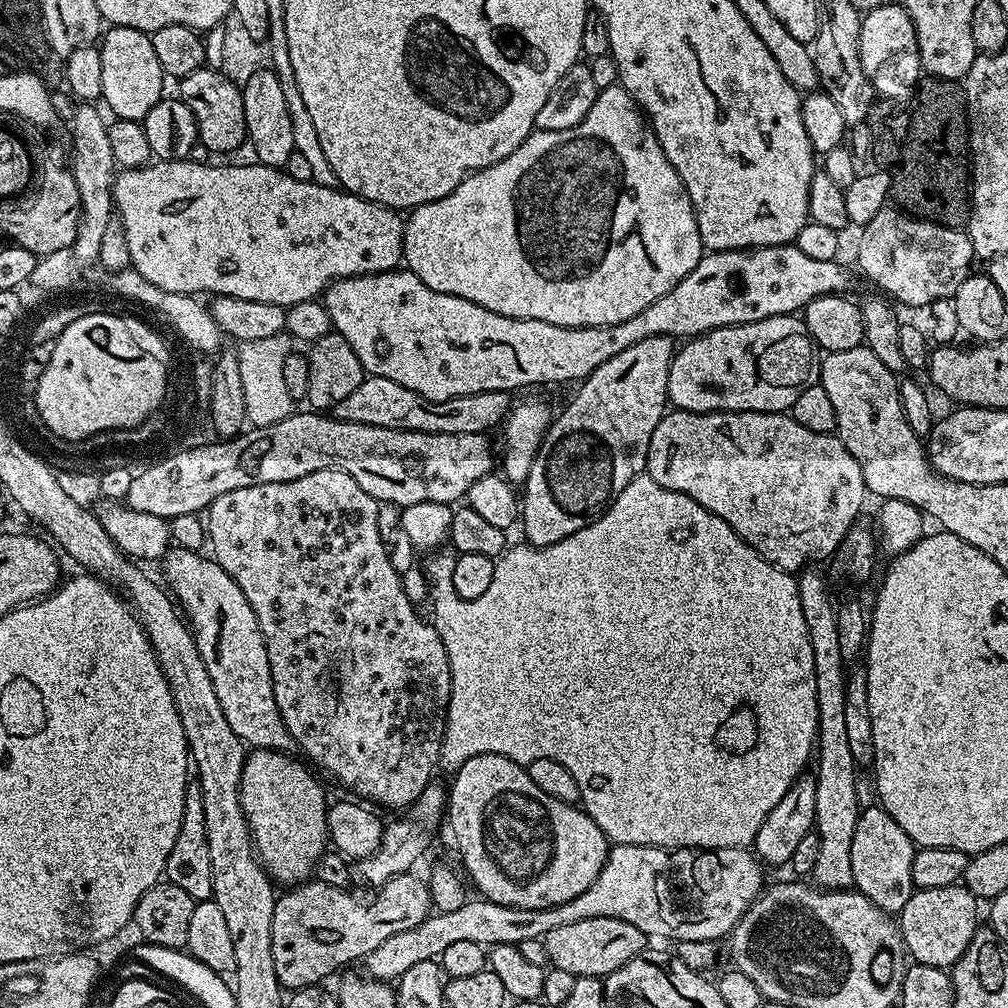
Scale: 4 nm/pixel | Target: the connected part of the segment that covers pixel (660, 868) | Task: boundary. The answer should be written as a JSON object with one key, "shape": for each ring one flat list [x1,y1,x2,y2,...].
{"shape":[[612,844,598,878,570,902,550,908,518,908,502,906,483,898,470,898,459,910,429,914,418,926,390,934,390,938,386,938,382,946,370,950,370,954,364,956,362,967,374,980,396,982,402,974,406,974,406,970,410,970,410,966,436,960,454,942,519,946,530,938,543,940,550,930,555,930,558,926,573,925,574,922,590,918,622,919,630,922,631,926,636,926,648,938,665,936,673,942,720,942,731,933,732,927,744,917,746,910,764,891,766,881,763,870,765,871,761,861,748,848,674,848,669,851,667,848,649,848,646,844]]}

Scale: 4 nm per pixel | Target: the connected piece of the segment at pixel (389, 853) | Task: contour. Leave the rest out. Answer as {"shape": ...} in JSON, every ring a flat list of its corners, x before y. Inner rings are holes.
{"shape":[[433,782,426,786,426,790,422,790,422,794,416,799,410,807,403,813,401,820,388,820,384,826,384,834,382,842,378,846,378,850,374,850,372,856,366,857,364,860,357,860,354,864,355,879,360,879,362,883,369,884,372,890,378,890,386,882,390,882,390,878,398,878,402,874,412,872,415,869,415,864,419,862,424,856,424,851,432,844,432,835,439,830,440,824,442,828,442,821,446,816,446,809,448,806,448,793,445,785,440,785,439,782]]}

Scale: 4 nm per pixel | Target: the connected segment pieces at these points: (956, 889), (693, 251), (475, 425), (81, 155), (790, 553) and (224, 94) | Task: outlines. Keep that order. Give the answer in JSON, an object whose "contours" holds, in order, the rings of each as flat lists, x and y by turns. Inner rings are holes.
{"contours":[[[963,883,938,886,934,890,915,889,910,902,906,902,906,906,902,906,898,913,900,933,909,957,918,964,951,969,958,958,966,954,970,942,976,937,976,904,977,896,964,887]],[[619,86,599,89,594,106,590,106,590,114,586,114,586,118,582,118,578,126,570,130,533,130,509,156,502,158,502,162,494,162,494,166,469,172,459,186,446,194,446,198,438,198,411,209,404,221,403,263,407,271,422,278,422,282,426,282,430,290,466,298,486,310,494,310,494,314,519,320,541,320,567,328,601,328,626,322,626,318,634,318,634,314,646,310,650,302,674,290,674,286,678,286,678,282,682,282,682,278,686,278,686,274,690,274,690,270,698,266,700,257,705,252,704,243,698,234,694,206,690,202,690,194,686,194,686,186,682,186,682,178,674,170,674,166,670,166,655,132,652,131,651,123,637,106,636,99]],[[365,375,364,381,350,394,350,398,342,398,334,409,337,420,349,420,366,426,382,426,397,428,411,432,433,432,434,434,485,434,491,428,499,429,508,416,510,396,506,392,483,392,482,394,466,394,458,398,450,398,442,402,434,402,414,390,406,390,406,386,398,386,398,382,390,382,390,378]],[[80,102,75,105,73,114,76,148,76,174,73,178,80,195,80,225,71,250,81,261,91,262,98,261,106,226,114,219,112,186,118,175,118,166,114,162,113,152,110,151,109,121,104,120,105,113,100,113,96,107,97,105,92,102]],[[669,411,658,422,658,427,654,429,654,434,650,438,646,474,650,478,654,478,654,482,658,482,658,486,662,486,666,490,674,490,678,494,686,494,686,498,694,498,694,502,698,502,698,506,710,510,710,514,718,514,718,518,722,518,722,522,726,522,726,526,730,526,734,530,734,534,741,536,762,559,778,566,783,572,793,574,799,573,801,569,813,562,820,562,816,560,826,559,825,561,827,561,829,558,835,557,836,549,840,547,840,543,853,524,857,523,859,516,856,515,863,510,864,496,866,497,862,470,858,466,854,454,850,454,850,450,846,450,846,446,839,436,831,432,814,434,814,430,806,430,806,426,798,426,798,422,794,422,791,414,783,412]],[[211,66,194,70,194,74,179,77,178,84,178,98,183,104,190,106,190,114,194,114,196,123,196,134,202,145,212,154,232,152,235,148,245,147,248,131,246,114,242,110,241,85,235,84]]]}

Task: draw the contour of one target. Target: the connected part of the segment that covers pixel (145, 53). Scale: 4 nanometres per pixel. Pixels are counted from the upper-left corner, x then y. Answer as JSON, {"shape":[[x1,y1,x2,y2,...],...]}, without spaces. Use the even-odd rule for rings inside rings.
{"shape":[[109,27,103,33,102,39,98,44,100,57,102,58,102,100,108,103,107,111,113,117,122,120,139,120,143,121,146,114,150,114,150,110,165,95,164,83,166,77,162,66,158,62,158,54,154,54,154,46,152,45,152,37,147,32,139,32,133,28,117,28]]}

